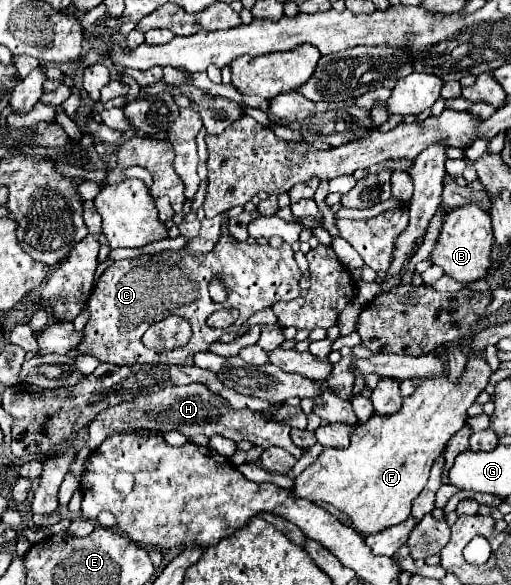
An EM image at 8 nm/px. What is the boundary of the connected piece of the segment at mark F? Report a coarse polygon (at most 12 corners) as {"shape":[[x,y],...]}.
{"shape":[[425,379],[347,449],[325,447],[291,495],[361,535],[405,521],[433,461],[487,387]]}

